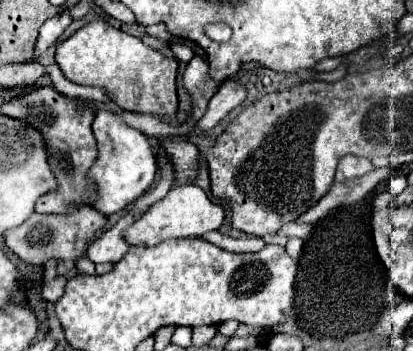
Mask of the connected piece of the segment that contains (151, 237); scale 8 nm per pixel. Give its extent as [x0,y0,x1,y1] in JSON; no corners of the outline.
[124,186,226,246]

